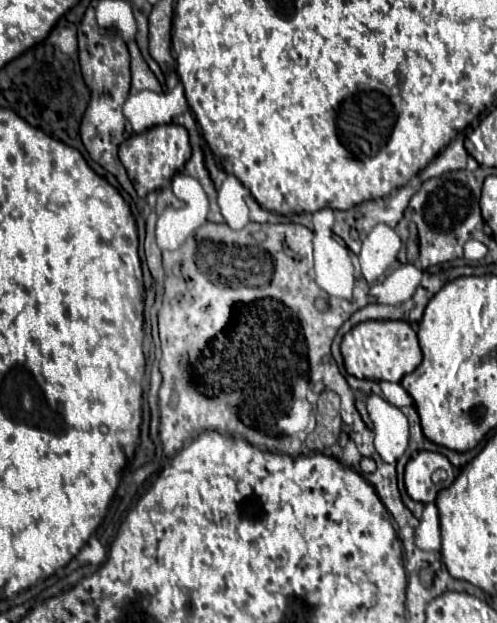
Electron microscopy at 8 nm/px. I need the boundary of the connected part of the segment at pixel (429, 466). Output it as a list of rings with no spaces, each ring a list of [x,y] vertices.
[[[419,451],[417,455],[413,455],[409,459],[409,463],[405,467],[405,489],[407,489],[407,493],[411,495],[413,501],[419,501],[419,503],[435,501],[435,497],[441,491],[441,487],[431,481],[431,475],[437,469],[447,471],[449,481],[453,481],[455,467],[441,453]]]

